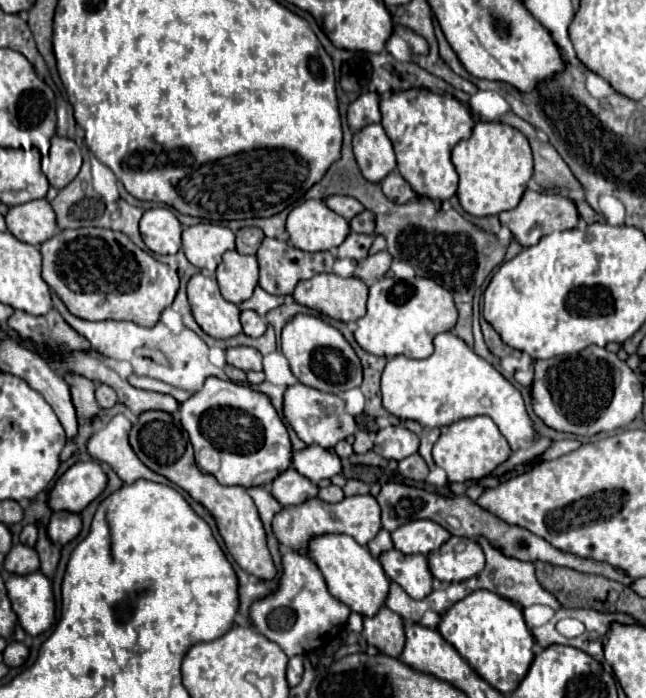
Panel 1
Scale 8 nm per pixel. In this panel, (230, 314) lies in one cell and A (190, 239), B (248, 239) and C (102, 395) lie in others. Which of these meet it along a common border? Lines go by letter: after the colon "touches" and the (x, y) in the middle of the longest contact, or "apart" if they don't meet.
A: touches (206, 273)
B: apart
C: apart

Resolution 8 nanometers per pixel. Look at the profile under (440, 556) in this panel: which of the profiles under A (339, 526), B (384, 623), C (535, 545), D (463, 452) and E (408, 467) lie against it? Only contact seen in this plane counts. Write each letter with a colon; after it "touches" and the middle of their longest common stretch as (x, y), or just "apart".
A: apart
B: apart
C: touches (463, 536)
D: apart
E: apart

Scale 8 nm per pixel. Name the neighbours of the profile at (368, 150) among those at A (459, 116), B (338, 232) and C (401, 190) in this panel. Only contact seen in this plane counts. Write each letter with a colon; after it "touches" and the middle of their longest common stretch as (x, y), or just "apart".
A: touches (391, 144)
B: apart
C: touches (387, 175)

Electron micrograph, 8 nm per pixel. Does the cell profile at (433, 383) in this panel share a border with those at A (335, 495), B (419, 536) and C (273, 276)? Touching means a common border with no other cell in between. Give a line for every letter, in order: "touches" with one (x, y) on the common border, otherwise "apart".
A: apart
B: apart
C: apart

